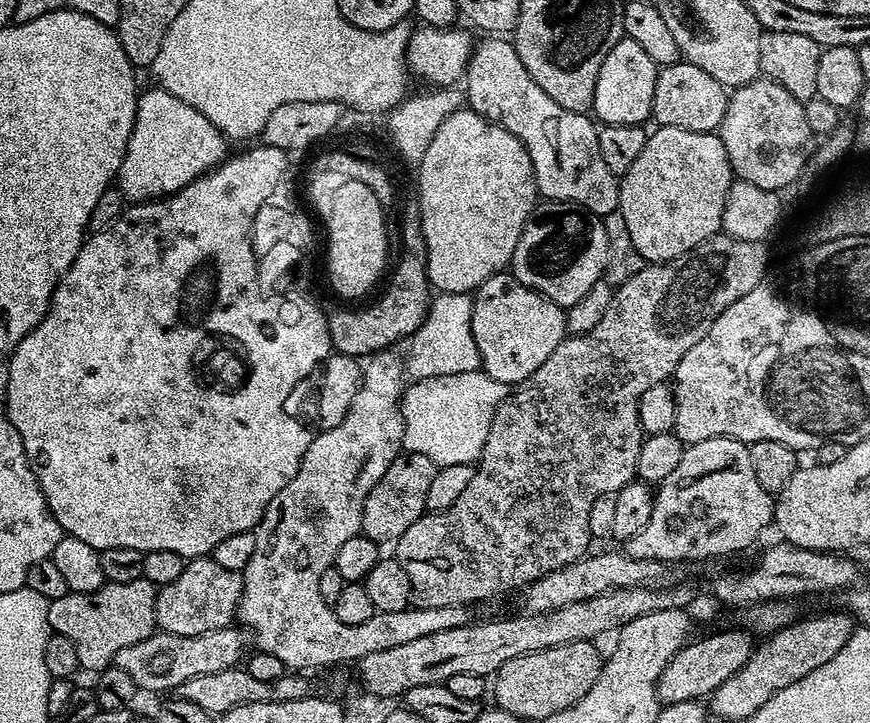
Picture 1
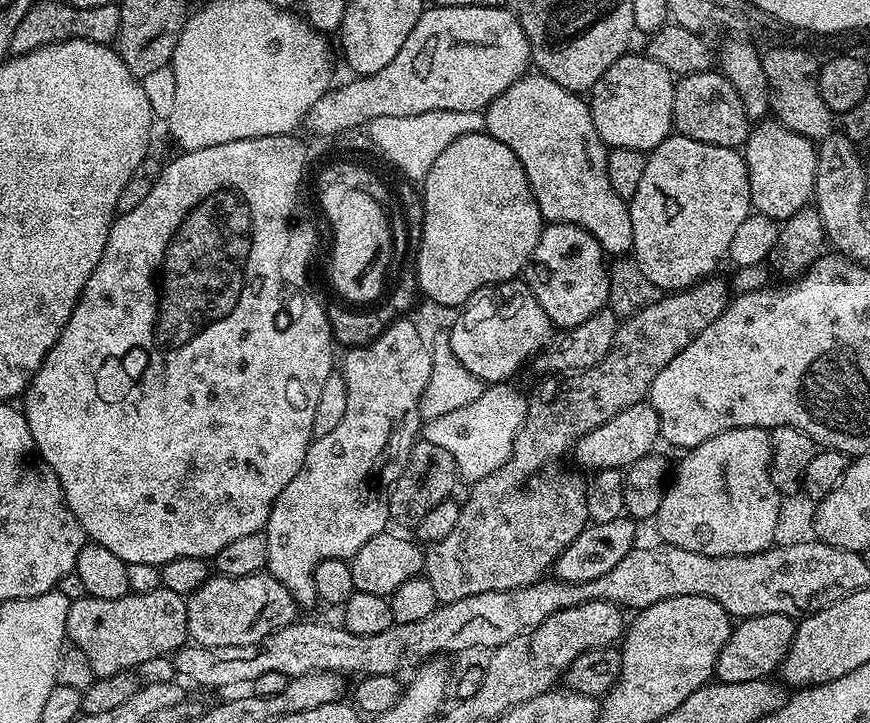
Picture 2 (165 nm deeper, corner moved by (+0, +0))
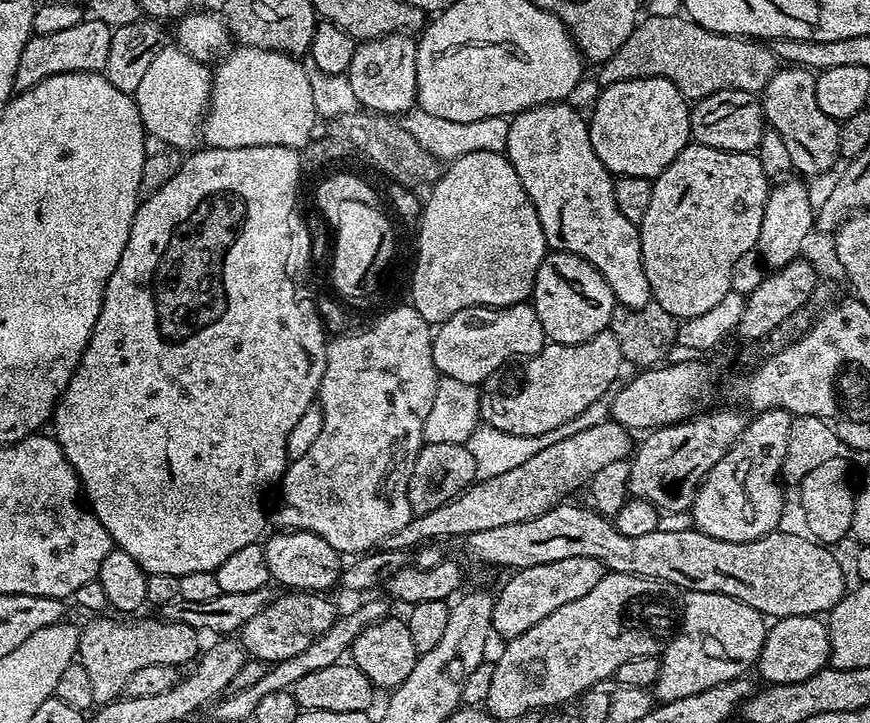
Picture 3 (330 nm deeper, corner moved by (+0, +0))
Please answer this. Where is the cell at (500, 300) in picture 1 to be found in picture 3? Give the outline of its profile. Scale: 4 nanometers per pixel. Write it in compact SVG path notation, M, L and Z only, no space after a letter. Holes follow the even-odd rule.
M525 302L505 308L467 308L454 314L435 329L432 337L432 353L434 366L440 376L458 378L458 382L480 386L487 376L494 375L511 356L534 357L544 349L545 343L542 322L538 322L538 314L532 309L531 303Z

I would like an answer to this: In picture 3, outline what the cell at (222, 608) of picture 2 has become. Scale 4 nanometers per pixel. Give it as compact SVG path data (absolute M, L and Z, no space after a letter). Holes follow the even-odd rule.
M291 590L280 595L262 610L258 610L258 614L254 614L254 618L250 618L250 622L246 622L238 633L238 639L251 659L275 662L294 658L294 654L302 654L306 646L310 646L318 638L322 638L326 630L330 630L338 615L338 609L328 601L327 595Z

